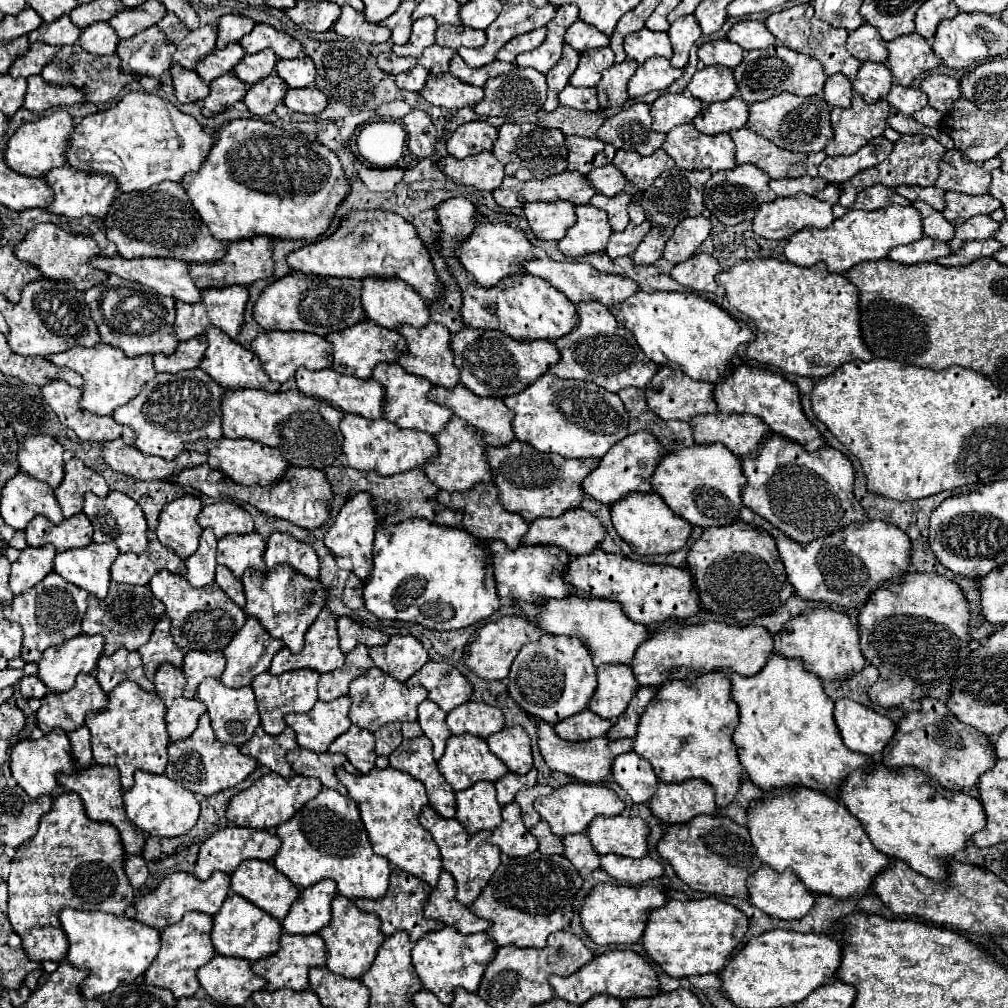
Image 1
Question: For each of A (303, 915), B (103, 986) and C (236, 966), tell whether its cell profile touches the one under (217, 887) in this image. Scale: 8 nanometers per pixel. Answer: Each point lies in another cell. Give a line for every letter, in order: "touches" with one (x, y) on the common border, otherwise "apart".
A: apart
B: touches (147, 924)
C: apart

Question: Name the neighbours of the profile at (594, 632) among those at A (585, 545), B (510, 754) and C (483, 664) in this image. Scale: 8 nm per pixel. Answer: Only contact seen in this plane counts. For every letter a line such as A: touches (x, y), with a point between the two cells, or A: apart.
A: apart
B: apart
C: touches (538, 626)

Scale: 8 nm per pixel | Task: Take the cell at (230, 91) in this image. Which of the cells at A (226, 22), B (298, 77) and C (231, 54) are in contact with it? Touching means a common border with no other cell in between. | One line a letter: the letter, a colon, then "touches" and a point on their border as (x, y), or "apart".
A: apart
B: apart
C: touches (220, 75)

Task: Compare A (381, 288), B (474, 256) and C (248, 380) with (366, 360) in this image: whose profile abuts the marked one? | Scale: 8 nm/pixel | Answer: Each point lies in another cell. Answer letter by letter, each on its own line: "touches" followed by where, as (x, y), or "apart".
A: touches (380, 324)
B: apart
C: apart

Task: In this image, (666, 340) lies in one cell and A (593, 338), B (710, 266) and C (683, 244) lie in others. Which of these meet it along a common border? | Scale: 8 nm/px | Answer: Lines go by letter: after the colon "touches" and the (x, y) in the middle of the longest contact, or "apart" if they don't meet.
A: touches (633, 337)
B: touches (697, 292)
C: apart

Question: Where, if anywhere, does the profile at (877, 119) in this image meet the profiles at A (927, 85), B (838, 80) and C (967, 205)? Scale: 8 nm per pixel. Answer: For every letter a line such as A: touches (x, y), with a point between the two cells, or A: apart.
A: apart
B: touches (845, 107)
C: apart

